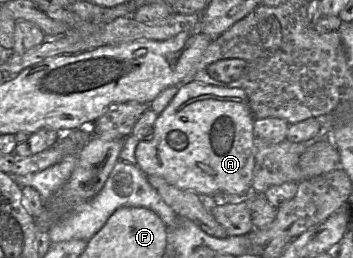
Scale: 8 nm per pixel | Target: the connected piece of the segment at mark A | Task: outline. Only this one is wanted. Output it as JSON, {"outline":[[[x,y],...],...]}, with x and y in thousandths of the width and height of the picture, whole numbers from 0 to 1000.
{"outline":[[[555,310],[507,329],[501,360],[439,469],[428,543],[397,543],[382,601],[414,678],[465,690],[484,717],[567,760],[629,756],[612,779],[683,787],[714,748],[725,581],[717,558],[720,453],[700,364],[683,341],[606,333]]]}

